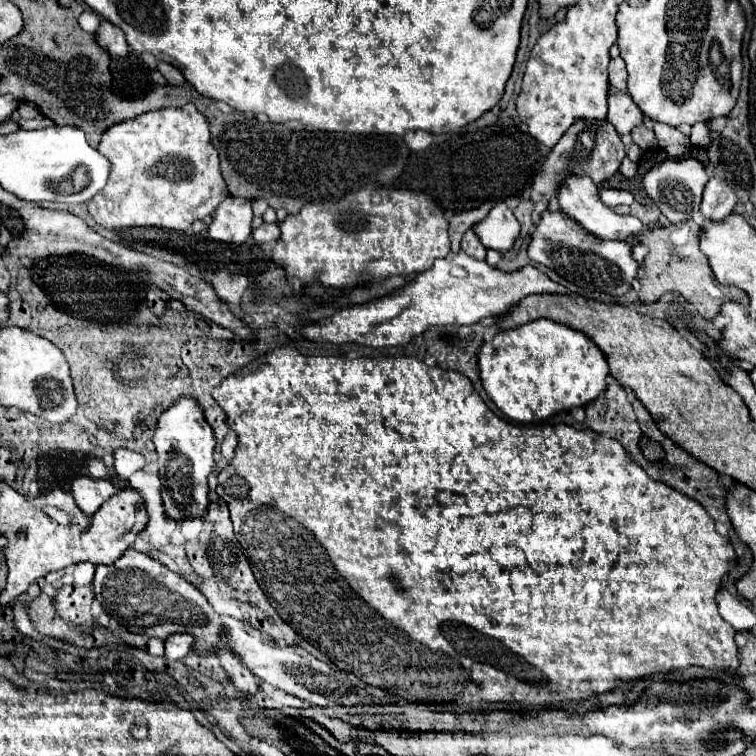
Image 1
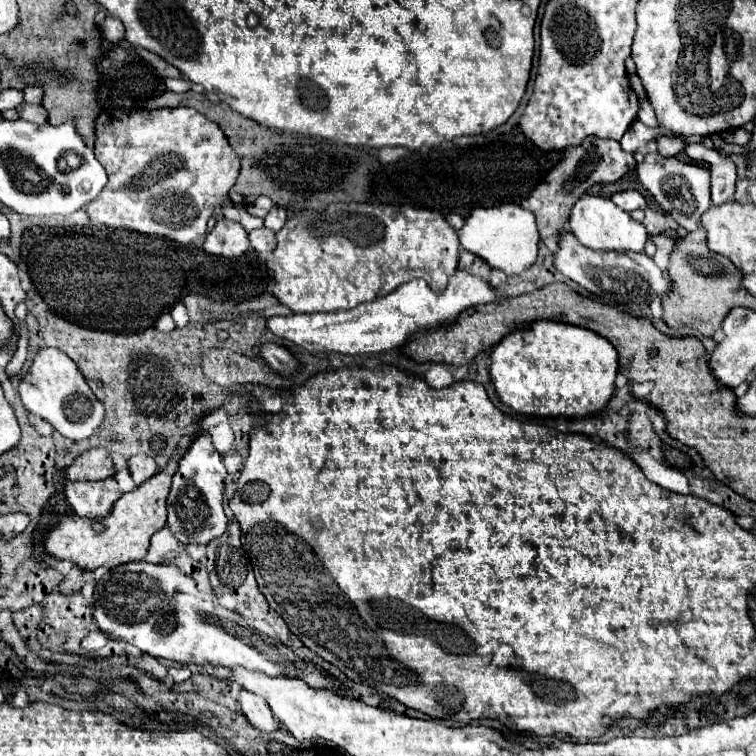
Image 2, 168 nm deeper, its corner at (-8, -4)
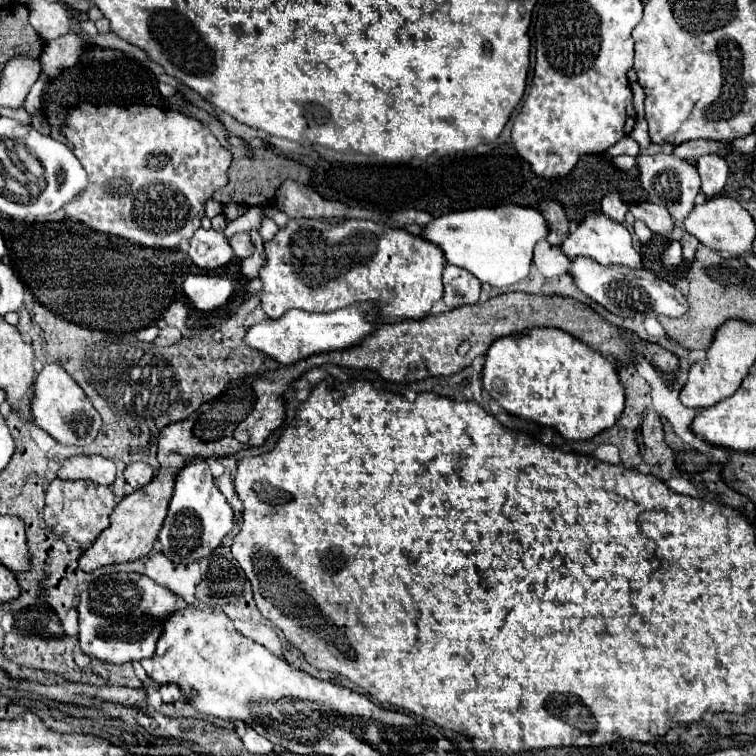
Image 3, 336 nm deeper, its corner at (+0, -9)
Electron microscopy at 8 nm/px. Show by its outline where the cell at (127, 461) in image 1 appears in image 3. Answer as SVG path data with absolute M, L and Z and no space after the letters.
M132 462L130 466L126 466L124 476L126 476L126 482L136 490L136 488L142 488L144 484L152 482L154 468L146 462Z

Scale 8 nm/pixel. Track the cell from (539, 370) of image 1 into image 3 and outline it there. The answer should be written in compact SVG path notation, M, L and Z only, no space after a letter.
M532 328L496 340L486 354L482 382L486 392L508 414L550 426L566 440L590 440L602 430L612 428L624 410L624 386L616 372L616 364L558 328Z

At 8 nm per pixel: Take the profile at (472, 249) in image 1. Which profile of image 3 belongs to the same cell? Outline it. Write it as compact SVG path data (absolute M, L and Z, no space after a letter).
M446 264L442 274L444 284L444 298L448 310L464 306L464 304L476 304L480 298L480 280L472 274L468 274L464 268Z

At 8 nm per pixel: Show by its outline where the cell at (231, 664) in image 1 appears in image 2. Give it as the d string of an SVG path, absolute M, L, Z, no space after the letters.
M246 689L240 691L240 709L248 717L248 721L260 731L270 733L278 727L278 721L272 717L272 711L268 709L268 703L262 697L256 697L254 693L248 693Z

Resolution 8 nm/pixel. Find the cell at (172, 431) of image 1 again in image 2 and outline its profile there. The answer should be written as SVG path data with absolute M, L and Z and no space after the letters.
M200 431L180 459L180 467L172 477L172 489L168 495L166 525L180 543L208 543L210 539L220 537L226 531L228 519L222 509L224 477L226 467L222 463L222 455L214 449L210 433Z

